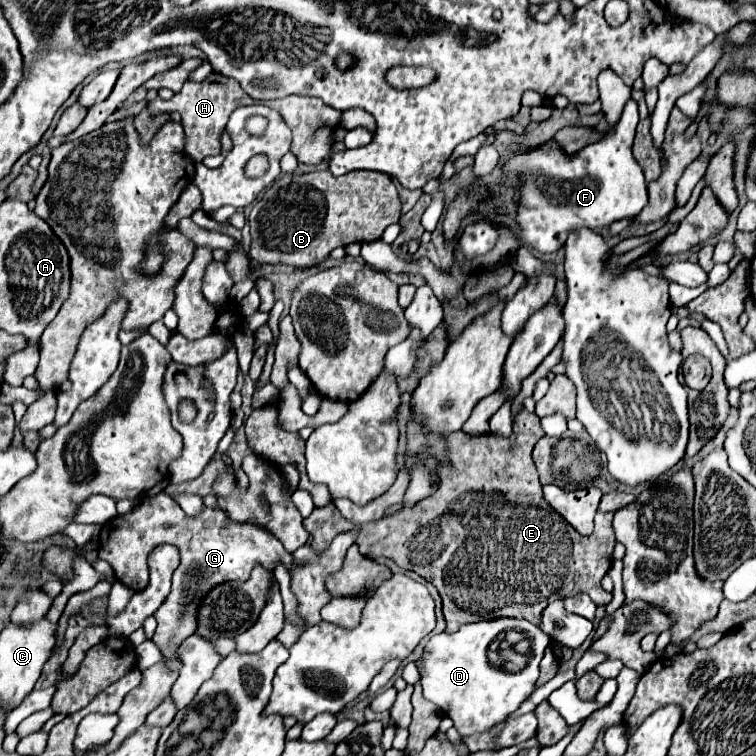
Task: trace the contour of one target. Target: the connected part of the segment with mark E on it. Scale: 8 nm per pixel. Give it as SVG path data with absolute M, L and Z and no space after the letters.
M527 410L517 414L511 438L493 438L491 434L471 436L463 430L449 434L447 442L451 464L447 468L441 466L441 488L433 496L417 502L413 508L401 508L399 512L371 524L371 554L367 556L393 558L401 568L413 570L429 580L443 598L443 614L447 622L445 632L455 632L463 624L493 620L497 616L525 618L539 624L539 614L551 596L567 598L571 594L585 592L597 606L611 602L611 594L601 588L601 578L611 568L611 552L615 544L611 528L613 514L597 512L593 534L581 536L551 506L547 506L531 460L531 450L543 434L539 418Z

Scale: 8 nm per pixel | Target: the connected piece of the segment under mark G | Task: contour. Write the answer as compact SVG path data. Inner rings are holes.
M165 492L157 494L157 498L149 502L143 502L129 514L115 516L111 522L105 522L99 534L98 557L113 566L119 582L133 590L143 590L149 582L147 554L153 546L163 542L179 546L181 552L181 564L173 574L171 592L165 604L159 606L159 612L155 614L157 630L153 634L153 642L167 658L173 658L173 650L181 642L181 638L187 638L195 632L197 606L203 594L211 590L211 586L223 580L247 580L251 568L257 562L261 562L265 568L275 568L279 560L285 562L287 568L291 568L293 564L291 554L283 550L281 542L275 536L263 532L261 528L227 520L223 510L219 508L205 508L203 514L187 518L183 516L181 506Z

